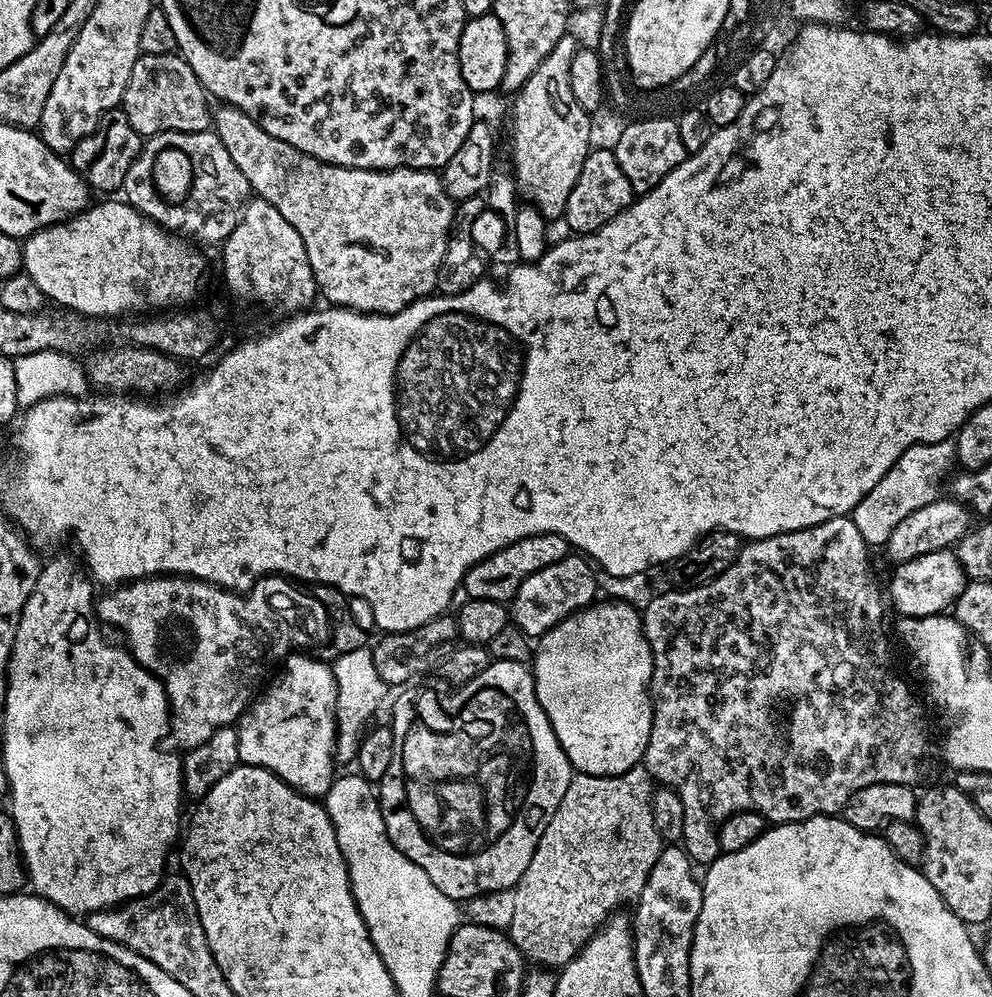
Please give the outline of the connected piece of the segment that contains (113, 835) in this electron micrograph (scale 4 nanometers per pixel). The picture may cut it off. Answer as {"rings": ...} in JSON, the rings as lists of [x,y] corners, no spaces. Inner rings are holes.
{"rings":[[[56,556],[49,564],[47,561],[40,569],[38,582],[34,586],[30,598],[26,598],[26,606],[20,611],[20,621],[16,627],[16,633],[14,634],[12,656],[8,659],[8,666],[6,669],[6,675],[8,675],[8,689],[4,692],[4,764],[2,764],[2,770],[8,779],[6,799],[8,799],[9,806],[7,805],[7,807],[10,809],[12,824],[16,828],[16,843],[20,845],[20,855],[26,869],[26,880],[30,888],[32,884],[31,891],[35,893],[35,895],[41,896],[43,900],[48,900],[54,906],[58,906],[63,912],[68,913],[68,915],[73,918],[86,918],[91,912],[97,912],[103,908],[115,908],[121,904],[128,903],[130,900],[137,900],[140,896],[148,896],[159,886],[166,872],[164,867],[168,864],[168,848],[174,847],[175,844],[177,847],[178,841],[182,836],[180,807],[183,806],[184,800],[186,801],[186,793],[184,791],[184,769],[182,767],[181,757],[177,755],[175,751],[172,751],[173,753],[163,752],[162,749],[156,748],[160,744],[160,739],[162,739],[163,736],[165,739],[170,732],[170,713],[168,711],[168,699],[164,693],[164,683],[162,683],[159,678],[152,675],[151,672],[147,672],[145,668],[134,659],[131,652],[128,651],[123,643],[117,642],[117,644],[115,644],[114,641],[108,640],[107,634],[103,632],[105,629],[101,627],[97,617],[94,615],[94,596],[92,600],[93,585],[90,583],[85,569],[81,567],[77,561],[76,564],[68,556]]]}

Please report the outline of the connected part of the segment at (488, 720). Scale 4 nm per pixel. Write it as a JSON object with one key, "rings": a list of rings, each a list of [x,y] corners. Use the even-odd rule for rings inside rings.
{"rings":[[[492,660],[491,664],[468,684],[459,689],[460,696],[440,696],[432,688],[412,688],[408,686],[403,689],[404,692],[396,700],[396,705],[392,708],[392,721],[390,727],[393,732],[399,734],[398,742],[394,746],[394,758],[390,758],[390,770],[378,782],[378,799],[382,818],[386,822],[386,834],[390,842],[410,862],[422,866],[426,874],[430,874],[430,882],[442,890],[452,900],[457,902],[466,902],[478,894],[486,894],[494,890],[503,888],[515,889],[518,878],[530,866],[530,858],[534,858],[534,850],[546,830],[550,826],[550,818],[554,818],[554,810],[562,802],[562,794],[566,794],[566,786],[570,786],[574,769],[568,756],[562,750],[546,714],[536,697],[536,685],[532,679],[532,673],[528,664],[519,664],[518,662],[502,662],[501,660]]]}

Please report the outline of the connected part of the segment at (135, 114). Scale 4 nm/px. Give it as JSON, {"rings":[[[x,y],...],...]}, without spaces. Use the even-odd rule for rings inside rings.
{"rings":[[[179,54],[143,55],[134,62],[134,70],[130,70],[130,82],[126,82],[122,107],[126,118],[130,118],[130,126],[140,132],[141,137],[156,136],[160,132],[206,132],[209,131],[213,109],[208,108],[210,97],[198,82],[194,70]]]}

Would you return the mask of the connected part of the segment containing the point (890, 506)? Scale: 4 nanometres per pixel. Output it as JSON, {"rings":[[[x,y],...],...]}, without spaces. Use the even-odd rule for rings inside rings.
{"rings":[[[949,438],[942,442],[915,444],[886,470],[882,482],[858,502],[858,506],[850,513],[854,526],[862,533],[862,538],[869,546],[887,545],[890,534],[894,534],[894,526],[902,522],[902,518],[910,518],[914,510],[922,510],[922,506],[930,506],[930,502],[941,499],[940,483],[949,479],[948,471],[956,464],[956,442]]]}

